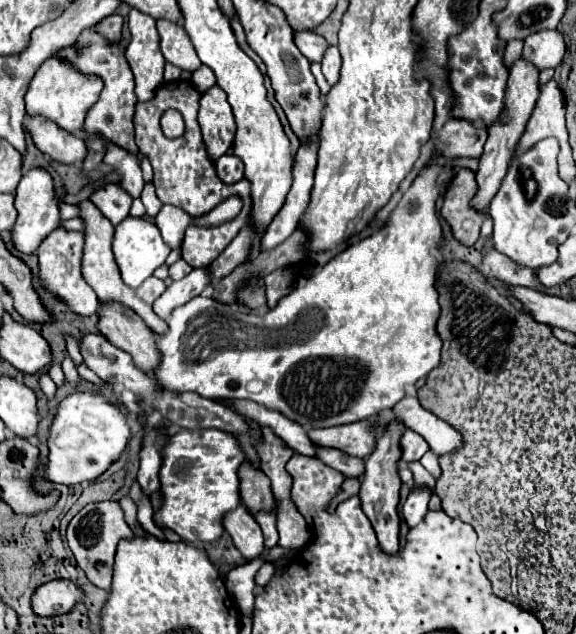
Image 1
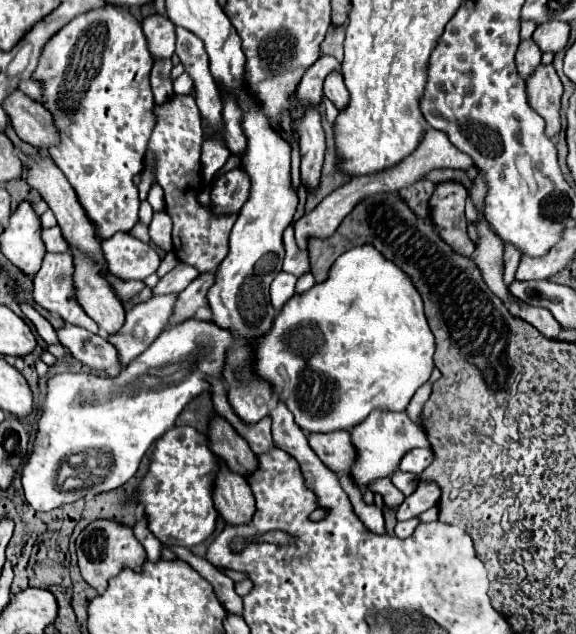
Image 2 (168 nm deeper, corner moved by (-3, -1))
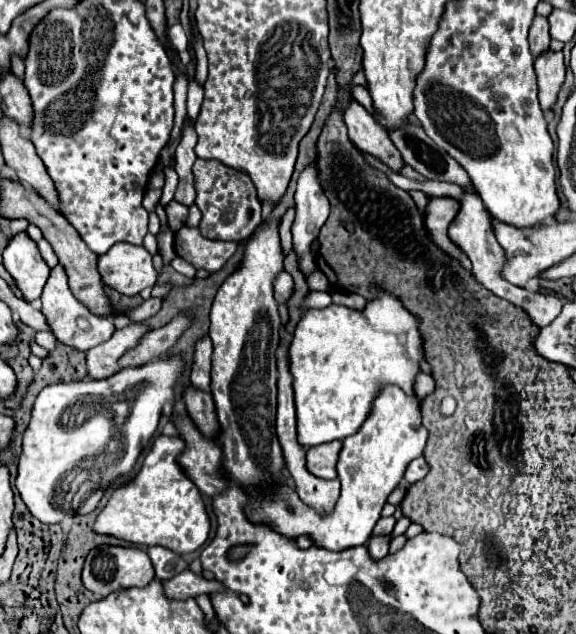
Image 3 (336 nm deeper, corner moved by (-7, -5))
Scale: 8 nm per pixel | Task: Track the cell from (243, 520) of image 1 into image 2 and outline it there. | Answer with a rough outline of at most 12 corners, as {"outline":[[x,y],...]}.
{"outline":[[224,462],[214,478],[214,506],[228,524],[254,516],[244,476]]}

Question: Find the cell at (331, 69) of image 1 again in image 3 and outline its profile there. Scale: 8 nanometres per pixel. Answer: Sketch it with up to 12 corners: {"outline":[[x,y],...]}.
{"outline":[[350,100],[344,122],[350,140],[380,158],[392,170],[402,168],[402,156],[388,132]]}

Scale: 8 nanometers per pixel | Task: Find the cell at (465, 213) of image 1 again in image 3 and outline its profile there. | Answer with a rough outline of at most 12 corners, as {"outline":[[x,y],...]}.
{"outline":[[448,196],[430,198],[424,222],[432,240],[458,258],[466,270],[470,260],[448,238],[460,202]]}

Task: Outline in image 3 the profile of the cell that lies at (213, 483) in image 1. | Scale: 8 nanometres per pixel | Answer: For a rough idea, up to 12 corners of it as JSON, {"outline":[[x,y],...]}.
{"outline":[[158,436],[94,530],[176,554],[208,540],[200,490]]}

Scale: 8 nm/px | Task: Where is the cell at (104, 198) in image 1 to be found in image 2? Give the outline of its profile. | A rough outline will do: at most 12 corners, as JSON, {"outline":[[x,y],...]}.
{"outline":[[106,4],[42,48],[50,158],[100,240],[138,222],[142,24]]}

